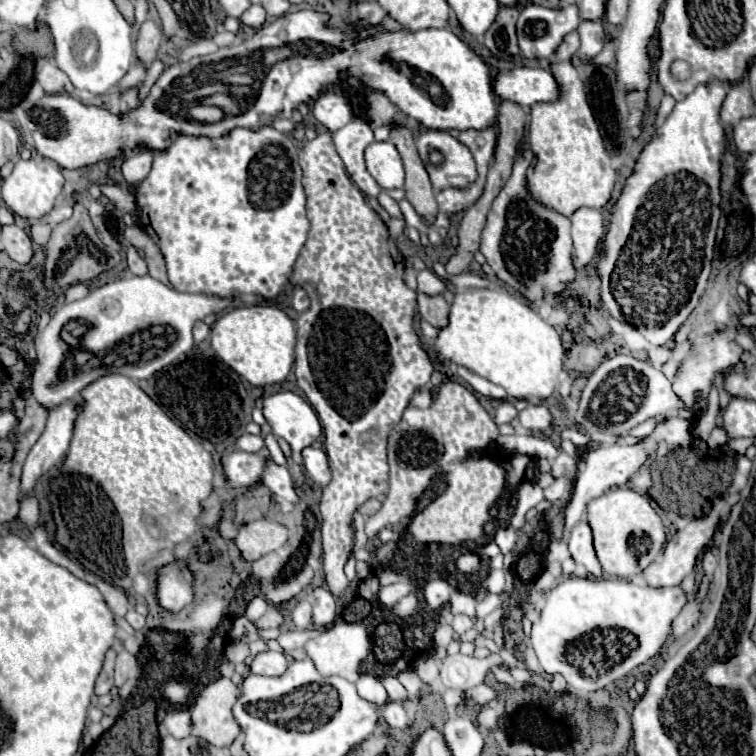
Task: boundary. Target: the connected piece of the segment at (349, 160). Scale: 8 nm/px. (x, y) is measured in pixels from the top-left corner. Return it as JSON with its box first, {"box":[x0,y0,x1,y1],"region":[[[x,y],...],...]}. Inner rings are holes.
{"box":[333,119,381,197],"region":[[[353,119],[349,125],[345,125],[333,133],[333,141],[335,141],[339,157],[345,163],[349,177],[357,183],[357,187],[365,195],[377,197],[381,187],[369,175],[369,171],[365,167],[365,159],[363,159],[367,145],[373,143],[373,131],[371,131],[369,123],[363,119]]]}

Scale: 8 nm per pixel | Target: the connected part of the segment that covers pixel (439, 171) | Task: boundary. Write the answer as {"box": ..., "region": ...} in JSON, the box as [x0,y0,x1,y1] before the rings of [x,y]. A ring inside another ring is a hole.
{"box":[415,131,477,191],"region":[[[423,131],[415,139],[415,145],[435,191],[449,187],[451,177],[475,181],[477,171],[471,153],[447,131]]]}

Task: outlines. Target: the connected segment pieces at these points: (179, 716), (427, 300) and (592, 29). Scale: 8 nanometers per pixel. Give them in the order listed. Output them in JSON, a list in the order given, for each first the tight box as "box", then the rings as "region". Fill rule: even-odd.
[{"box":[163,711,193,739],"region":[[[175,711],[175,713],[167,713],[167,715],[165,715],[163,725],[165,725],[165,729],[167,729],[175,739],[183,739],[183,737],[189,737],[189,735],[191,735],[193,721],[191,721],[189,711]]]},{"box":[417,293,449,327],"region":[[[417,293],[417,309],[433,327],[443,327],[443,323],[447,323],[447,307],[449,305],[441,295]]]},{"box":[579,21,605,59],"region":[[[581,21],[579,25],[579,35],[581,35],[581,47],[579,47],[579,53],[587,59],[593,59],[601,49],[603,49],[603,43],[605,43],[605,31],[603,31],[603,25],[601,23],[587,23],[587,21]]]}]

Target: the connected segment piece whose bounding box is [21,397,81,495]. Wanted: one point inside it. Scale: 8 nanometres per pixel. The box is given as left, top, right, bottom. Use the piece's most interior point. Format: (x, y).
(53, 444)

